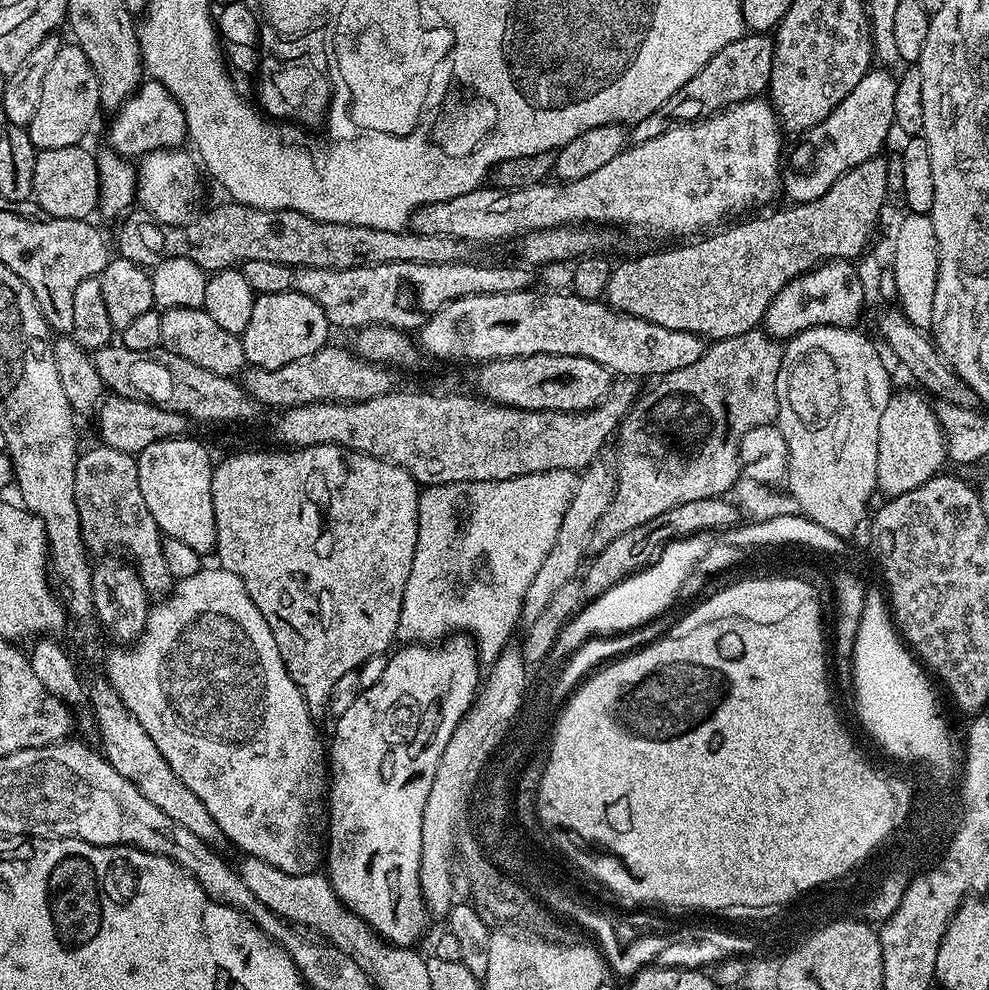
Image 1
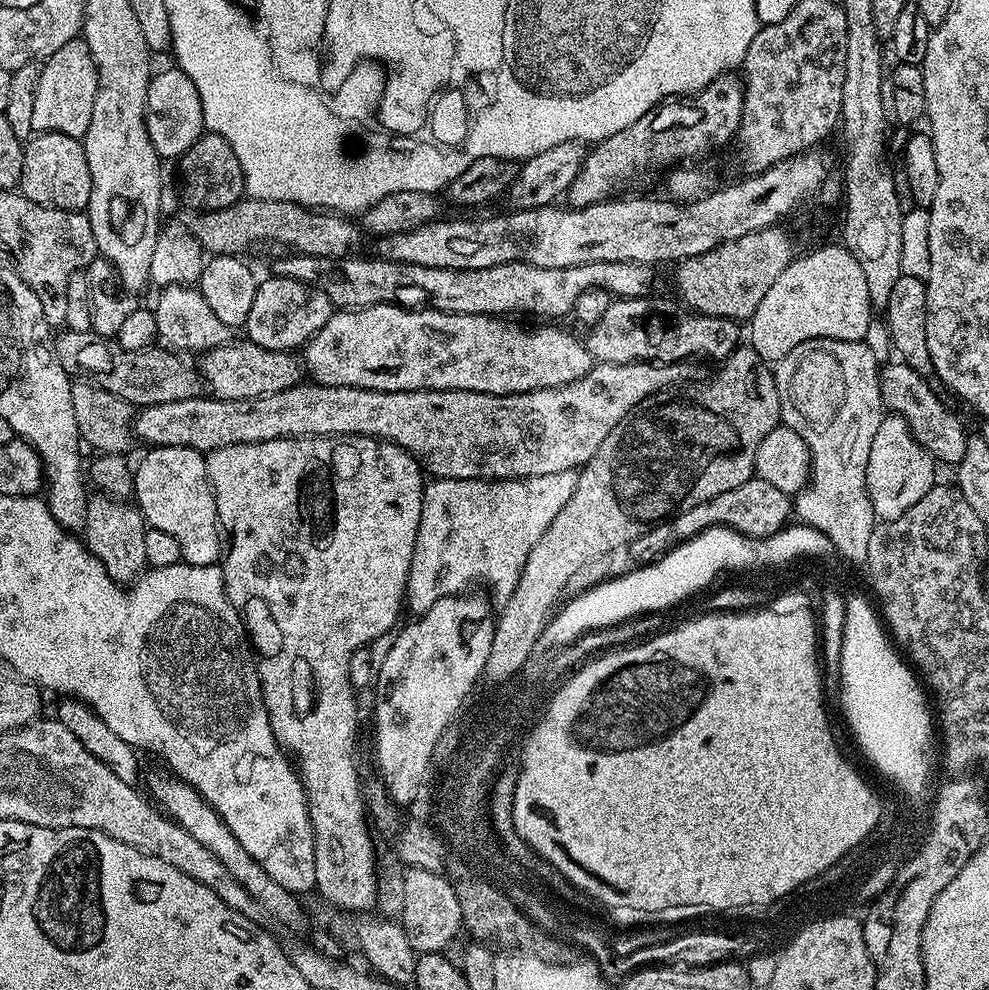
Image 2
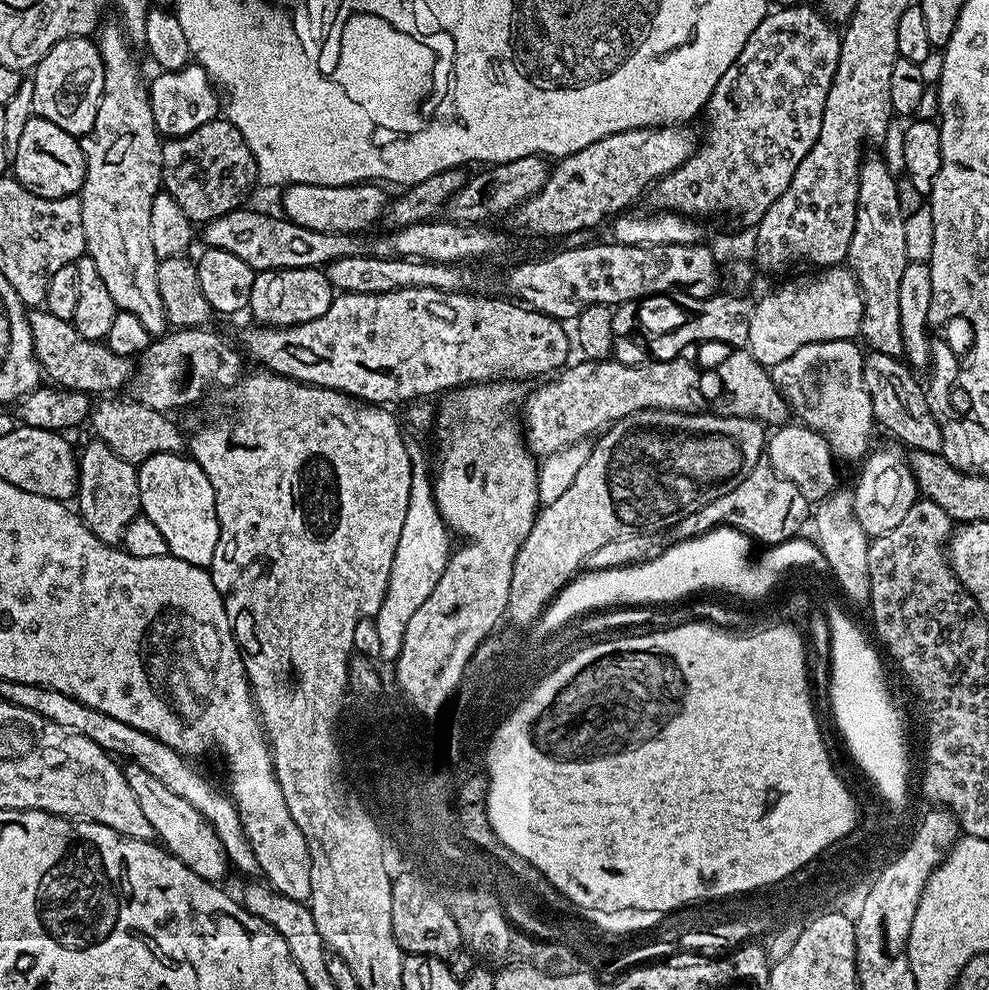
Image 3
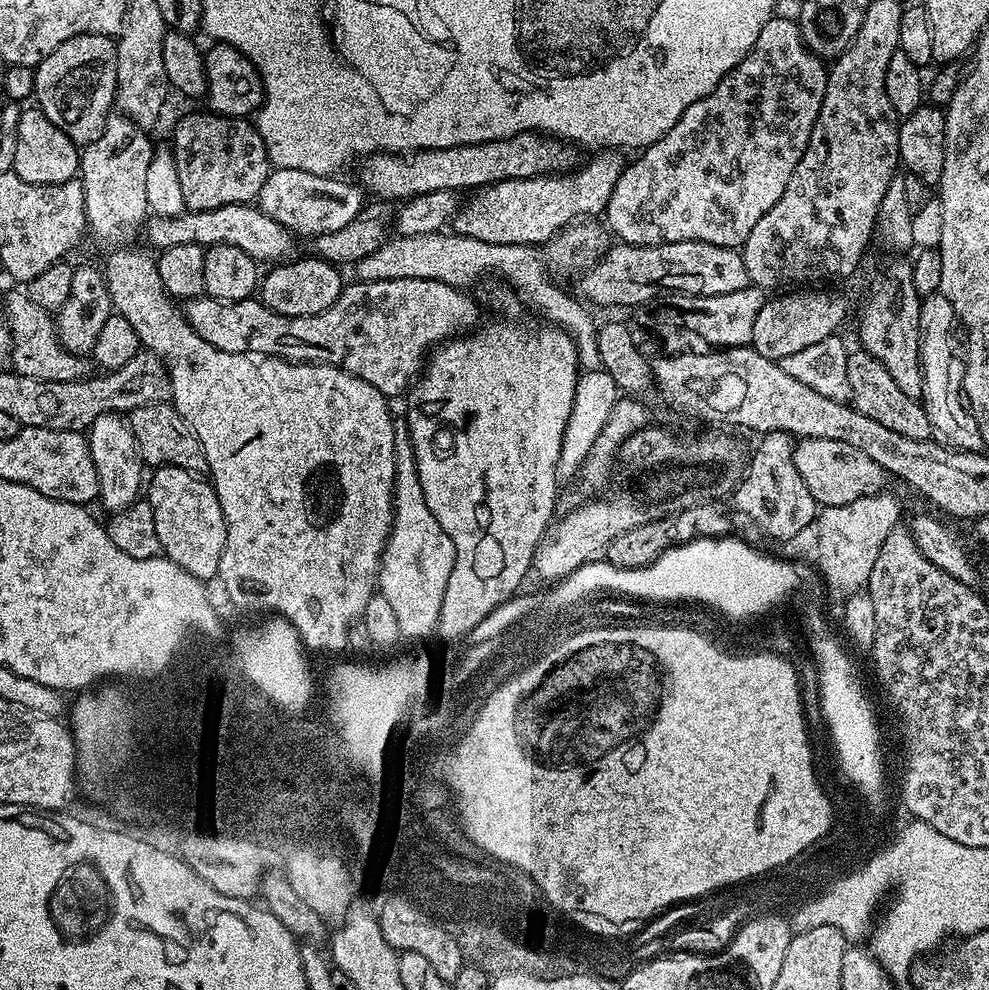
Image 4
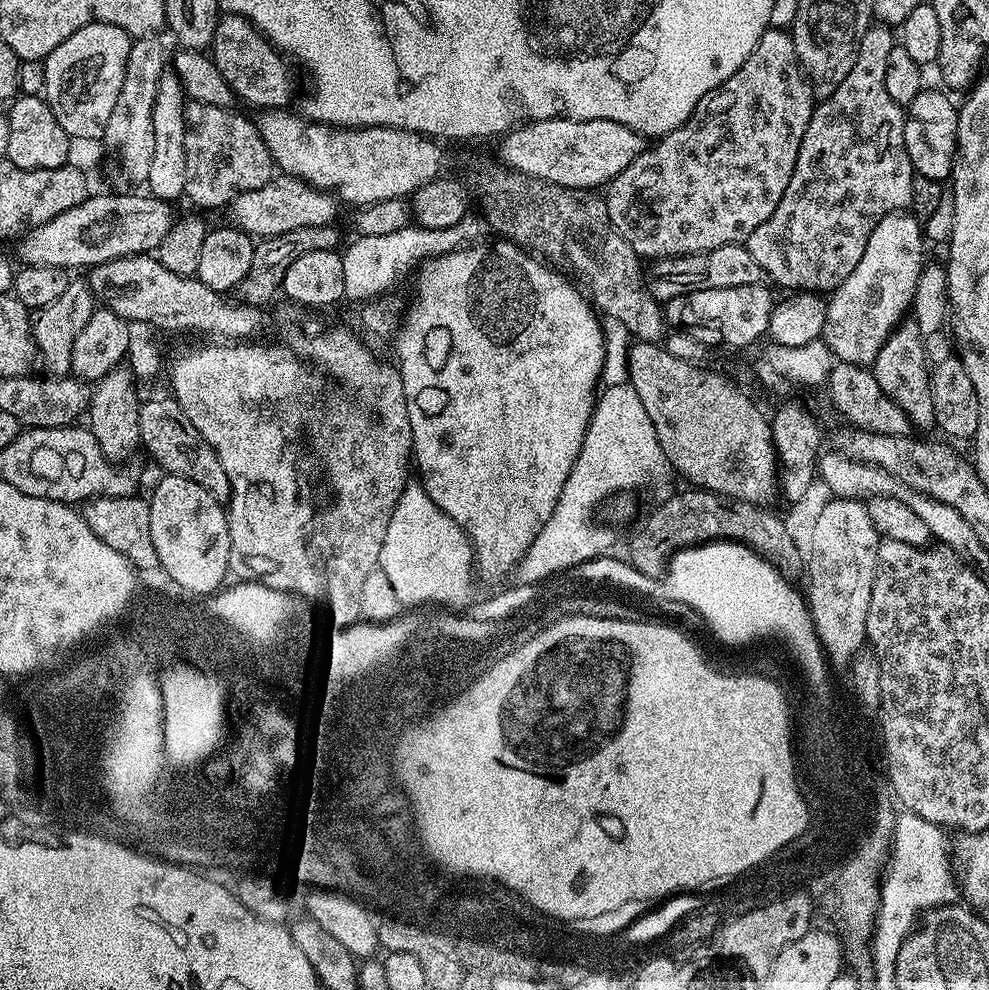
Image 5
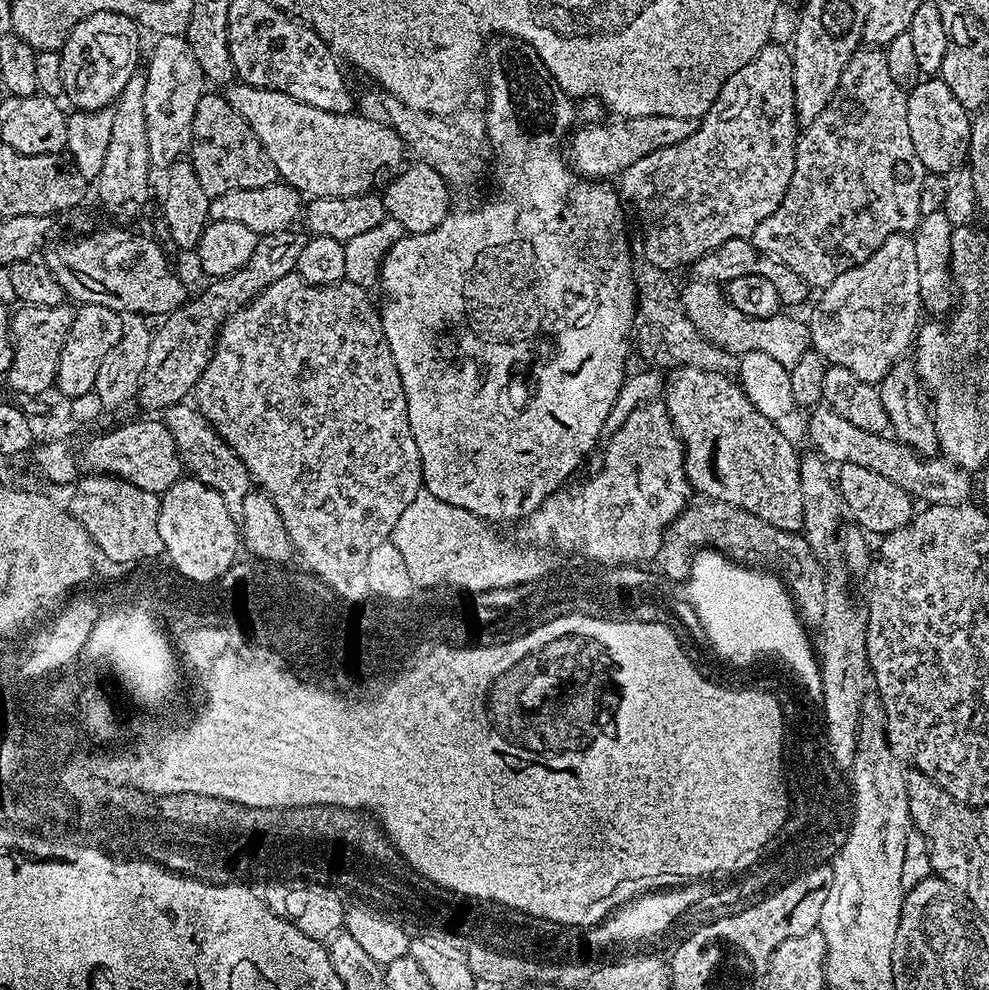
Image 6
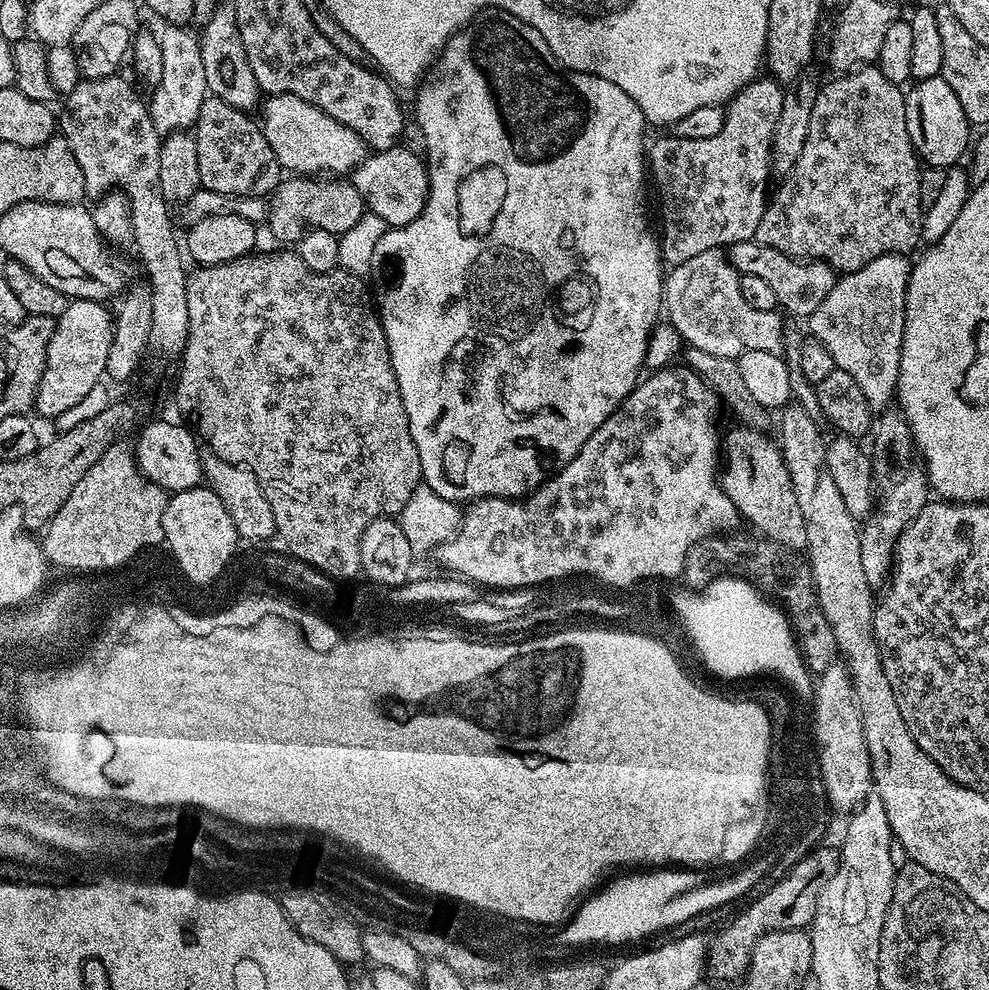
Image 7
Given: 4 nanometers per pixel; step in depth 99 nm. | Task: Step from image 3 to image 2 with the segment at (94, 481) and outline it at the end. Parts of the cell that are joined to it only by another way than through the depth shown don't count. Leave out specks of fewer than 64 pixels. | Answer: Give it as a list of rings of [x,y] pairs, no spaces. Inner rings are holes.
[[[107,494],[93,495],[88,502],[82,539],[88,549],[102,562],[102,566],[106,566],[110,578],[121,586],[128,586],[145,571],[148,559],[144,541],[144,515],[135,503],[124,503],[128,502]]]

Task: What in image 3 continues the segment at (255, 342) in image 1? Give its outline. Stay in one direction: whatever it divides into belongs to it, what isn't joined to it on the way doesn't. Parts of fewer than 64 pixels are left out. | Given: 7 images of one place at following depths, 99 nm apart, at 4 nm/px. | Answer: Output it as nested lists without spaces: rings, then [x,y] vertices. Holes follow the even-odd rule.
[[[283,268],[256,272],[254,290],[250,290],[247,311],[257,325],[269,328],[293,328],[302,322],[322,318],[330,310],[334,289],[327,271],[319,268]]]

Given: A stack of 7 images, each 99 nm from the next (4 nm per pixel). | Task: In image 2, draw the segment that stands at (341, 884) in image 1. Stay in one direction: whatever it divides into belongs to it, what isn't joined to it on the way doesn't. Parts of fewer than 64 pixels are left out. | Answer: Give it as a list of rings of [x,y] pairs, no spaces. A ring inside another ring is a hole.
[[[473,594],[447,596],[430,610],[419,613],[400,633],[392,636],[392,645],[375,673],[375,687],[380,687],[376,696],[376,709],[372,712],[372,724],[376,729],[372,736],[372,756],[376,759],[376,768],[380,771],[378,780],[384,785],[387,795],[397,804],[411,805],[418,795],[422,781],[427,777],[433,756],[436,755],[436,743],[442,734],[449,731],[452,719],[460,712],[464,699],[472,692],[472,687],[484,675],[486,658],[490,658],[490,642],[494,642],[494,608],[487,599]]]

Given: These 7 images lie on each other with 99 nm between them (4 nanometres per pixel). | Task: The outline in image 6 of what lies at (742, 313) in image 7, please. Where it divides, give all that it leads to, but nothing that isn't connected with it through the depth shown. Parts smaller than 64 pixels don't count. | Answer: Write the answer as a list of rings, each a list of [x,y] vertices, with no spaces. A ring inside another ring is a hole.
[[[693,279],[692,284],[684,288],[684,293],[679,293],[680,305],[684,309],[685,318],[691,322],[696,331],[696,336],[716,344],[729,354],[741,352],[761,352],[770,354],[774,362],[780,362],[789,370],[802,358],[802,354],[809,351],[808,326],[803,319],[791,320],[785,314],[777,314],[770,318],[750,318],[740,310],[728,303],[725,289],[710,280]]]

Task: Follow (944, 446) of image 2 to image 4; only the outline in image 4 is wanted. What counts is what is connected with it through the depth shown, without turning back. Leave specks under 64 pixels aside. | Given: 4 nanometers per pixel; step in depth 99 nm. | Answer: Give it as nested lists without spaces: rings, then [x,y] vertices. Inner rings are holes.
[[[863,350],[849,351],[846,358],[846,378],[850,378],[850,403],[866,418],[874,418],[874,422],[887,426],[889,430],[904,435],[905,438],[918,438],[919,440],[933,439],[930,418],[926,418],[923,403],[917,397],[906,394],[890,378],[890,370],[878,362],[871,354]]]

